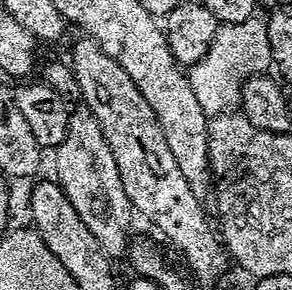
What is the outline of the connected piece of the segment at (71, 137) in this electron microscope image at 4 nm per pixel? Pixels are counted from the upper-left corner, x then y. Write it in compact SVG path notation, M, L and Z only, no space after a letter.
M81 106L70 115L69 129L63 142L52 153L57 185L71 198L79 218L83 218L91 234L99 238L99 246L111 258L124 257L130 247L129 227L133 224L135 209L123 190L123 178L119 178L119 166L115 166L115 154L103 138L103 130L88 108Z

